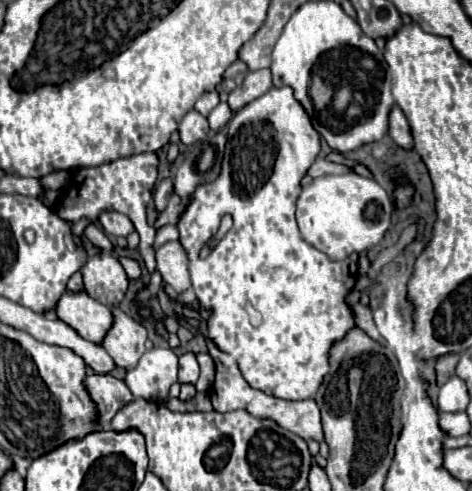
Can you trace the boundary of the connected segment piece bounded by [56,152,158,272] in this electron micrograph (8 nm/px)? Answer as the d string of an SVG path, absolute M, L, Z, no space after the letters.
M154 152L118 158L114 162L108 162L108 164L96 166L96 168L80 168L70 176L70 180L62 192L62 200L56 206L56 212L58 212L58 216L62 216L68 222L76 222L80 218L96 220L102 210L116 210L116 212L126 214L132 220L136 232L140 234L138 250L140 250L148 270L154 272L154 268L156 268L156 260L154 260L156 228L148 226L148 222L146 222L146 206L152 200L152 190L154 190L154 182L156 182L156 174L158 174L156 168L158 168L158 156Z

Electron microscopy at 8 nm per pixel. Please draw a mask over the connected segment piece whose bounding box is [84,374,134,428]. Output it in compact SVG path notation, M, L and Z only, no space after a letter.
M92 374L84 382L92 402L98 410L96 426L110 428L110 420L116 416L116 412L134 400L126 384L112 374Z

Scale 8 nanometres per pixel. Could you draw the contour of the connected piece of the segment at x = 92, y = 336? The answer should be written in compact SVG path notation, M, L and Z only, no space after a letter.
M66 290L56 304L56 314L62 322L72 326L82 338L96 344L102 342L102 336L112 324L110 308L90 298L84 290L82 292Z

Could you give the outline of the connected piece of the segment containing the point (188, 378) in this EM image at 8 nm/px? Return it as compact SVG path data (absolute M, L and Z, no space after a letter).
M184 354L180 356L180 372L178 372L178 382L180 384L196 384L198 380L198 362L194 354Z

